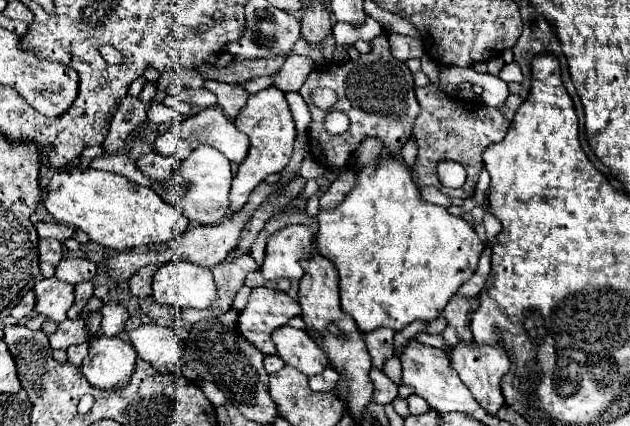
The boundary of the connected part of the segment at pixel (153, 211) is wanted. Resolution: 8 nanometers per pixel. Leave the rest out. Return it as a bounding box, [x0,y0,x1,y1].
[44,169,190,251]

